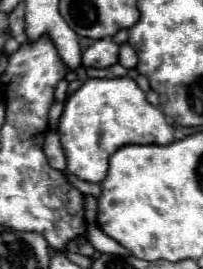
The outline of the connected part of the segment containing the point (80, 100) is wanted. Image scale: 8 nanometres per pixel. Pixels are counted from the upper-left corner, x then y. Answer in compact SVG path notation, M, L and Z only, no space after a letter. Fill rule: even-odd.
M129 76L87 80L67 98L57 132L67 158L67 172L79 180L97 184L107 176L107 160L117 148L127 144L173 142L173 126L159 108L147 102L145 92Z

